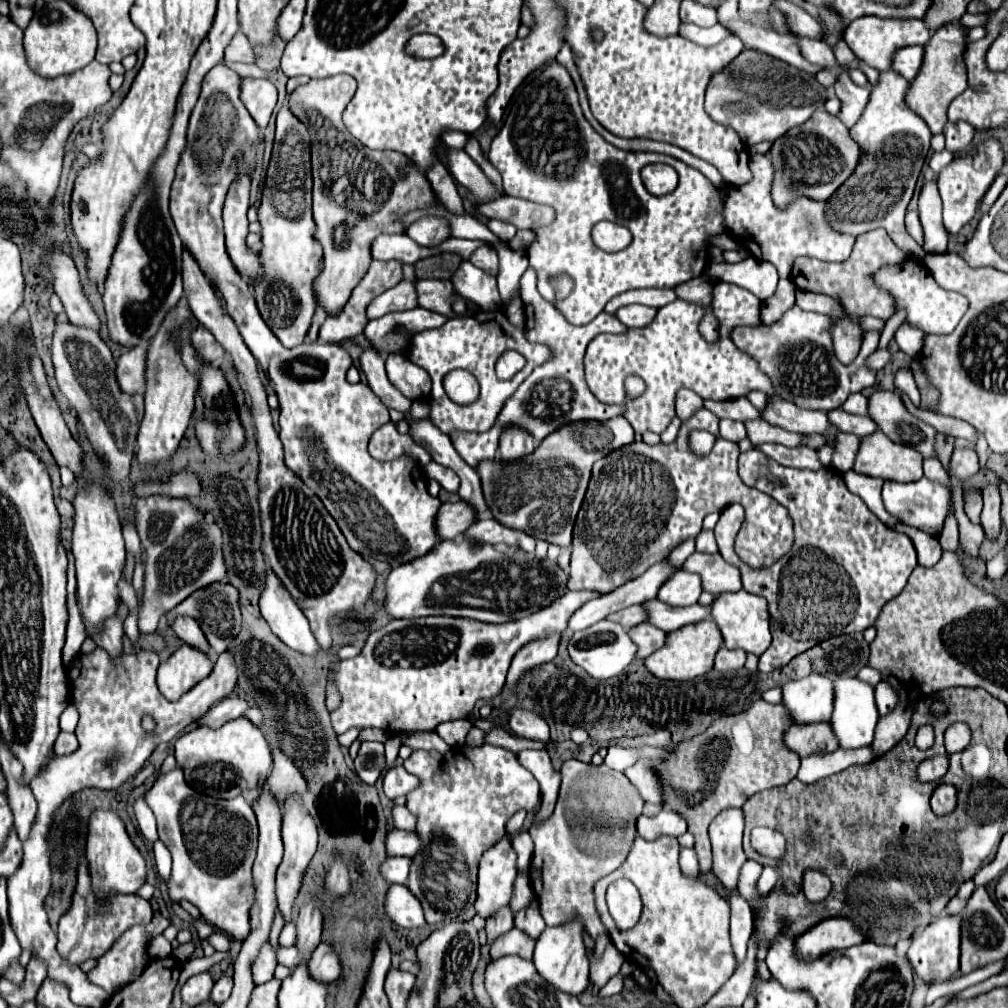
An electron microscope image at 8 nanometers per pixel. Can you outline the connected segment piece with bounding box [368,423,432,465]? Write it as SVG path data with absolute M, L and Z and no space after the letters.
M388 423L388 425L382 425L370 439L370 455L378 461L392 461L400 455L410 455L414 461L426 465L432 457L430 453L416 445L412 441L410 435L400 435L394 427L394 423Z

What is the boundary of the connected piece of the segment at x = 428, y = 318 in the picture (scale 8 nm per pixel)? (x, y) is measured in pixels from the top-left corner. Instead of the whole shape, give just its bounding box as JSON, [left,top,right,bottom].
[364,307,450,355]

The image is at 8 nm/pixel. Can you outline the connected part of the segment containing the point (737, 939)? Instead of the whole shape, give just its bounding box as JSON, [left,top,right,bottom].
[728,895,754,965]

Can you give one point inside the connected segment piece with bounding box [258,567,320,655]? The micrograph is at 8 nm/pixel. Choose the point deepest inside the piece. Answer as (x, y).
(285, 619)

